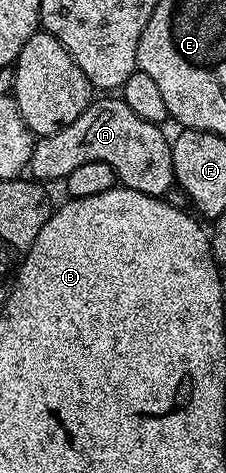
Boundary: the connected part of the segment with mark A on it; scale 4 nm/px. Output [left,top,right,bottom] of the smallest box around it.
[28,98,175,198]

